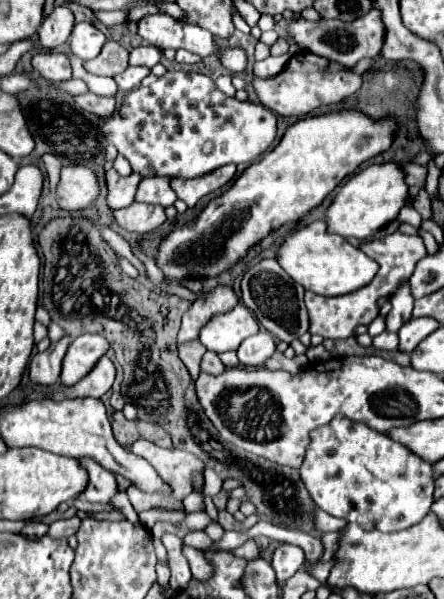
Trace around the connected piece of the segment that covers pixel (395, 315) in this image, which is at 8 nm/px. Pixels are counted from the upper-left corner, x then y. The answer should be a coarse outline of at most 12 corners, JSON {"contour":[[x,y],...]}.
{"contour":[[408,283],[392,295],[386,331],[396,333],[412,317]]}

